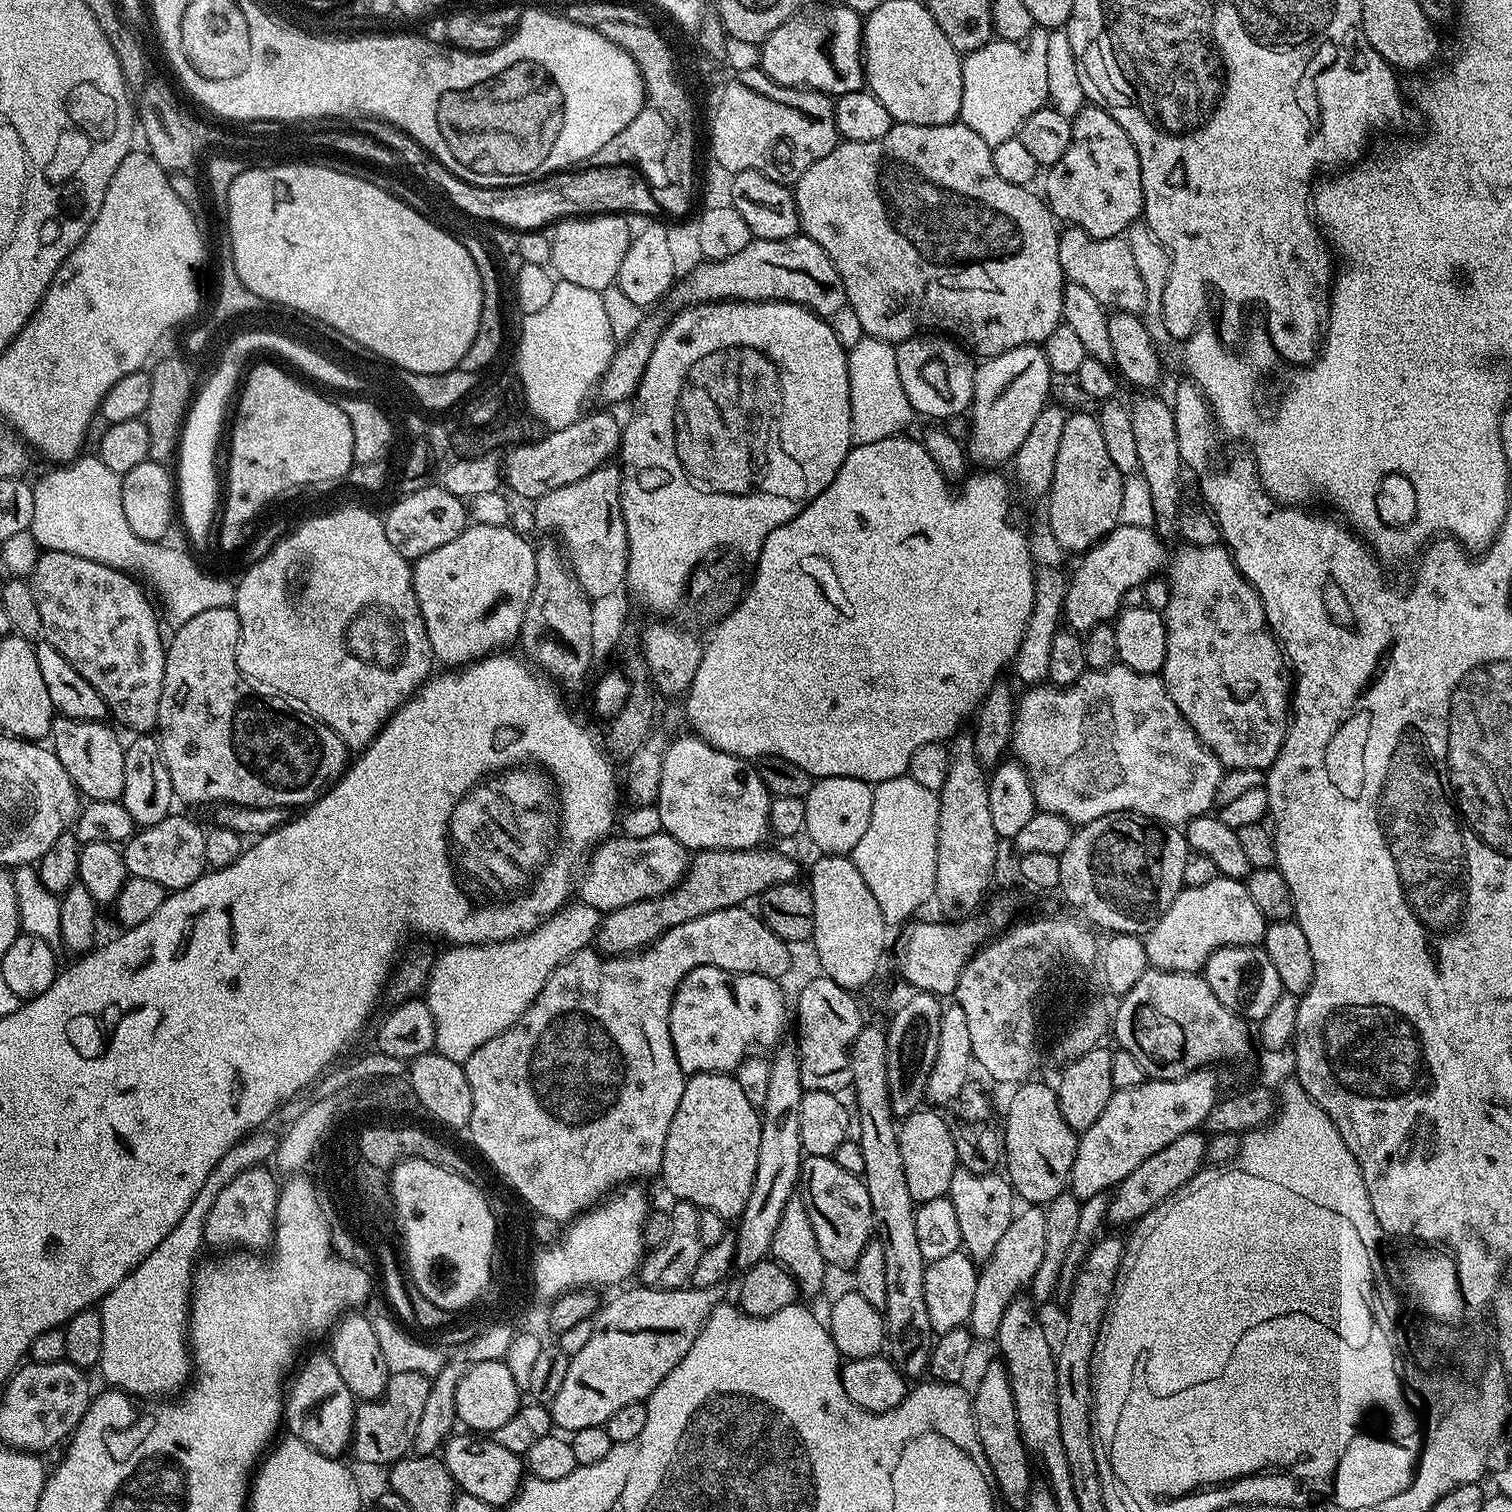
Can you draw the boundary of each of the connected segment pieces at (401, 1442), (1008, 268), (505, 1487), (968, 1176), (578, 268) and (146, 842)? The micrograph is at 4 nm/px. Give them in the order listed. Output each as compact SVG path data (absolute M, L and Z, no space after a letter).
M393 1372L389 1375L388 1385L379 1400L357 1403L350 1444L351 1455L356 1455L364 1464L384 1464L383 1466L391 1466L409 1455L431 1384L429 1377L417 1372Z
M959 122L946 126L893 123L890 131L874 142L844 140L837 143L836 148L826 154L826 158L818 158L814 166L810 166L796 179L794 195L803 235L818 242L818 246L822 246L826 254L830 254L830 262L834 262L846 290L847 307L850 312L852 308L864 336L873 336L875 340L885 340L887 344L897 346L925 330L939 330L956 338L961 336L965 341L960 340L976 356L978 354L980 358L987 358L1002 354L1006 350L1014 350L1018 346L1043 345L1044 340L1050 338L1050 334L1054 334L1056 327L1062 323L1066 277L1058 262L1058 221L1047 203L1037 193L1036 197L1031 192L1031 187L998 178L998 170L994 170L992 149L993 145L978 138L974 130Z
M480 1434L464 1435L468 1436L450 1435L442 1448L444 1465L450 1470L457 1489L493 1506L503 1506L515 1500L526 1479L525 1461L506 1450L506 1446L498 1446L498 1442L491 1438Z
M957 1167L948 1187L948 1196L954 1206L954 1214L958 1214L960 1239L968 1255L973 1258L991 1256L1002 1236L1006 1234L1014 1215L1014 1193L1011 1184L996 1172L974 1174L970 1170Z
M605 214L559 221L550 232L551 267L555 275L560 280L584 286L598 293L613 287L618 266L622 266L622 258L626 258L626 250L634 235L634 228L628 225L628 220L629 217L624 214Z
M169 814L154 826L140 828L122 848L129 876L158 882L158 886L172 892L180 892L186 886L198 882L198 878L209 867L206 860L205 829L200 829L188 816L176 815Z

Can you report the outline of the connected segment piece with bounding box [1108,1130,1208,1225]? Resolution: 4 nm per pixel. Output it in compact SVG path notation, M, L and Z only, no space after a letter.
M1203 1131L1187 1132L1174 1142L1170 1142L1158 1154L1150 1154L1134 1174L1130 1174L1117 1184L1114 1199L1108 1206L1108 1220L1116 1224L1132 1224L1144 1219L1150 1210L1160 1207L1166 1198L1170 1198L1179 1188L1187 1188L1190 1178L1194 1178L1205 1167L1206 1146L1208 1141Z

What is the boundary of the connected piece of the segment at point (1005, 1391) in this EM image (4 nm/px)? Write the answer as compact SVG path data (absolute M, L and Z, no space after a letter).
M996 1362L981 1374L980 1385L976 1388L976 1396L974 1392L971 1401L976 1433L984 1451L987 1467L990 1469L991 1479L998 1489L999 1495L1001 1492L1014 1507L1018 1510L1023 1509L1028 1490L1034 1483L1033 1465L1030 1463L1030 1453L1020 1433L1018 1410L1014 1410L1014 1390L1003 1363Z

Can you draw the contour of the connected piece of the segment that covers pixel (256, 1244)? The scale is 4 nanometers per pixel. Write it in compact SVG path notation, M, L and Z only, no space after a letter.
M267 1167L250 1168L238 1174L222 1194L210 1206L210 1214L204 1223L204 1244L241 1244L244 1248L267 1249L276 1235L276 1203L280 1188L267 1172Z

